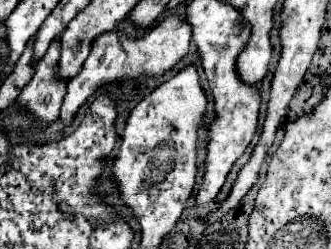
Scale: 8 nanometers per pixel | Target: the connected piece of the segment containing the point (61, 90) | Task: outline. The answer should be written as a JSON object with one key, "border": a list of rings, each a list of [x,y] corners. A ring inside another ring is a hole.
{"border":[[[59,38],[53,40],[47,54],[37,62],[35,76],[21,90],[19,96],[19,104],[25,106],[31,114],[35,114],[43,126],[59,118],[59,110],[67,88],[67,80],[57,74],[57,64],[61,54],[59,46],[61,46]]]}

